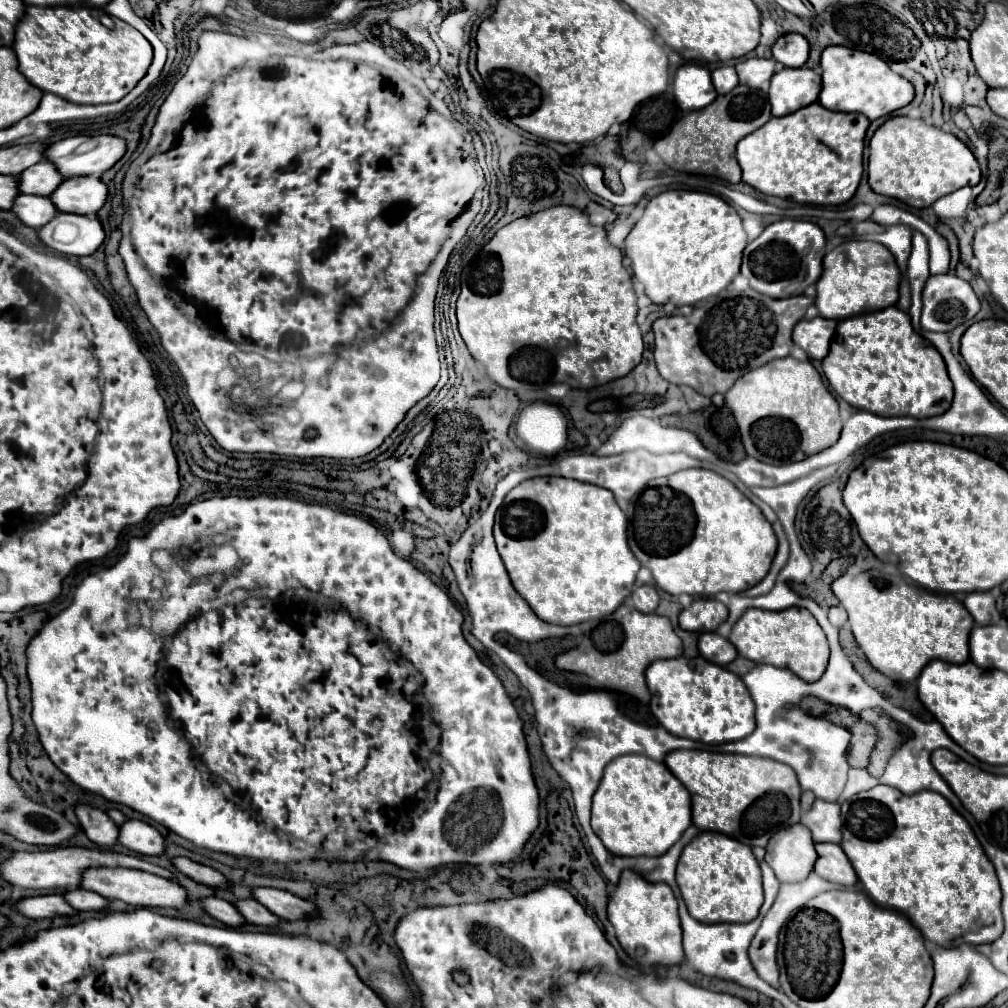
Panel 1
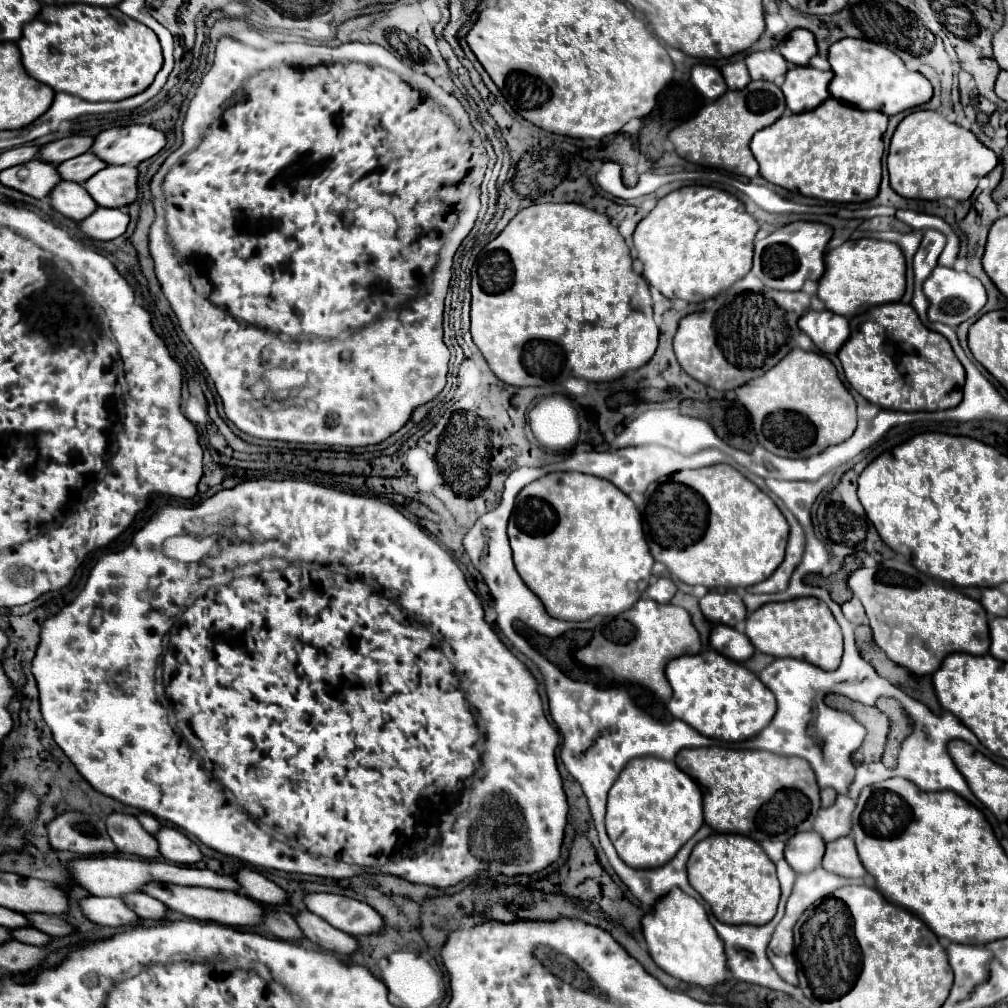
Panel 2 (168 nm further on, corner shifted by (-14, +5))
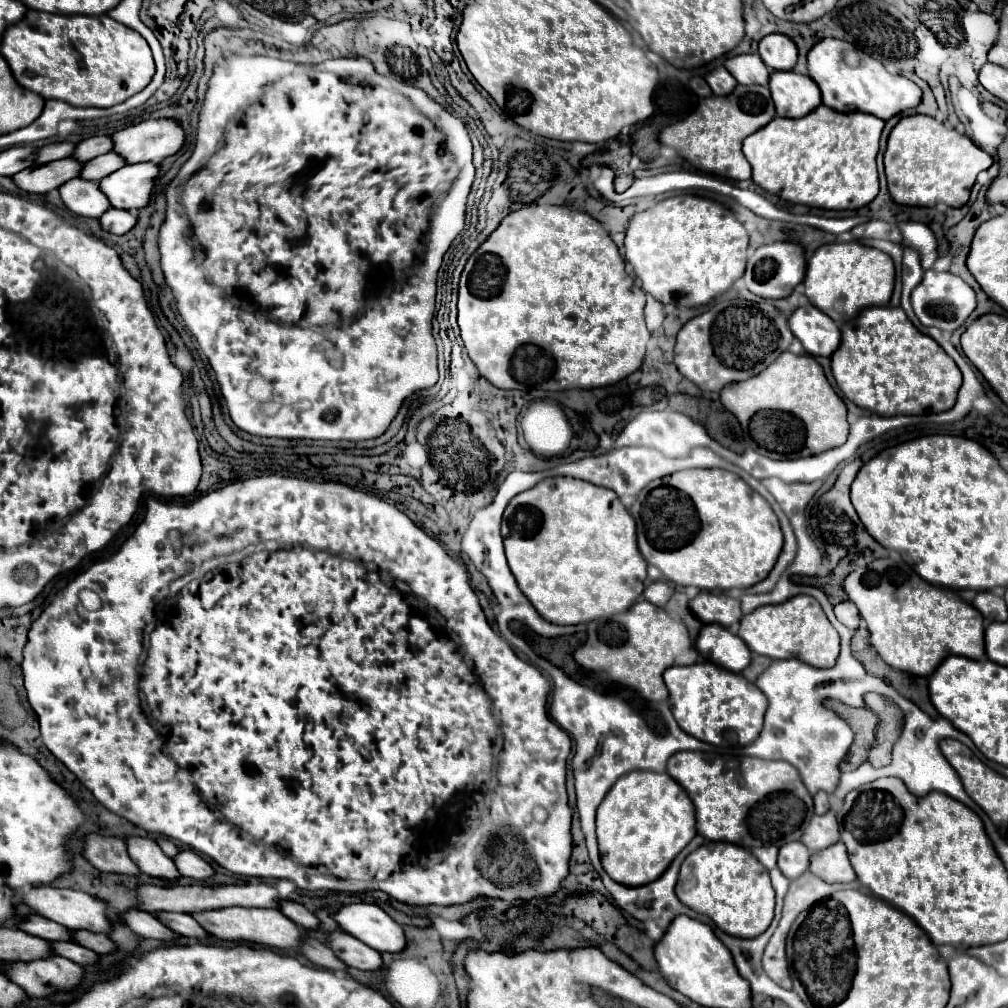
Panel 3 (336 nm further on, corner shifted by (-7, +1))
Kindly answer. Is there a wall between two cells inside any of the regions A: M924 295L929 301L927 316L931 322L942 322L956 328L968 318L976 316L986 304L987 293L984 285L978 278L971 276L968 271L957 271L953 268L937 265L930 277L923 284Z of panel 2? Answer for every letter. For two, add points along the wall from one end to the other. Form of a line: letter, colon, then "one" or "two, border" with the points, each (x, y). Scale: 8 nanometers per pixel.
A: one

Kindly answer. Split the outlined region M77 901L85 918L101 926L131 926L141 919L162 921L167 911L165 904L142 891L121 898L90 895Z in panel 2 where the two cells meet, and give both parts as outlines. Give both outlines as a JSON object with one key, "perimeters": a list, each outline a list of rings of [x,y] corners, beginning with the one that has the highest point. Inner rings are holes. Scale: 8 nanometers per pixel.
{"perimeters":[[[[144,892],[129,893],[121,896],[121,900],[132,912],[139,916],[139,919],[162,921],[165,917],[167,907],[159,900],[144,894]]],[[[90,895],[77,901],[82,914],[94,924],[122,927],[140,921],[139,916],[126,907],[121,898]]]]}

